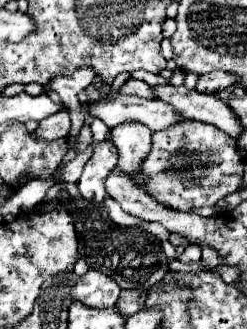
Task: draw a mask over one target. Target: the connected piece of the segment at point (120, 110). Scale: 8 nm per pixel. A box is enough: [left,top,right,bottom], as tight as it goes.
[89,95,183,131]

